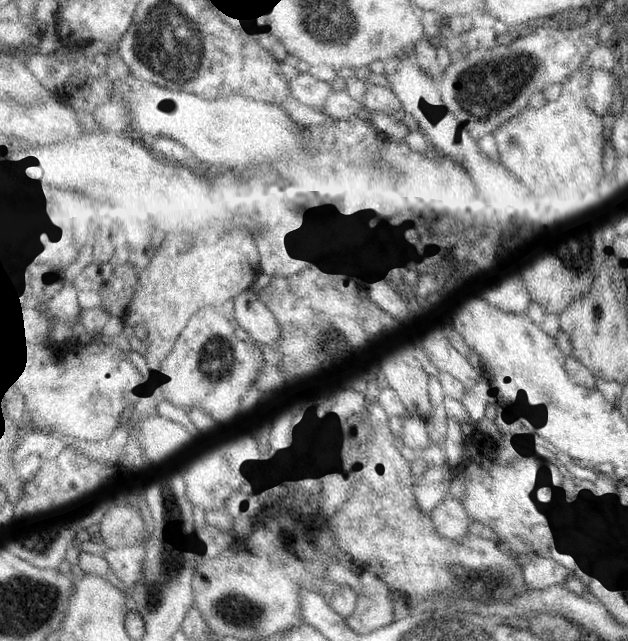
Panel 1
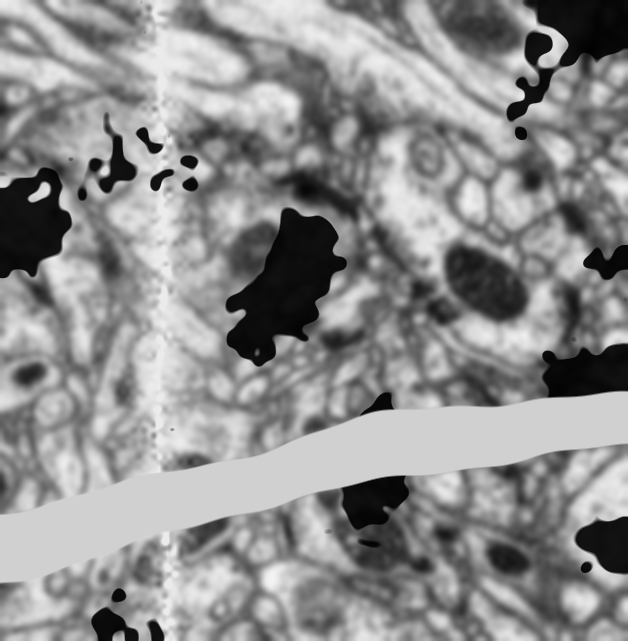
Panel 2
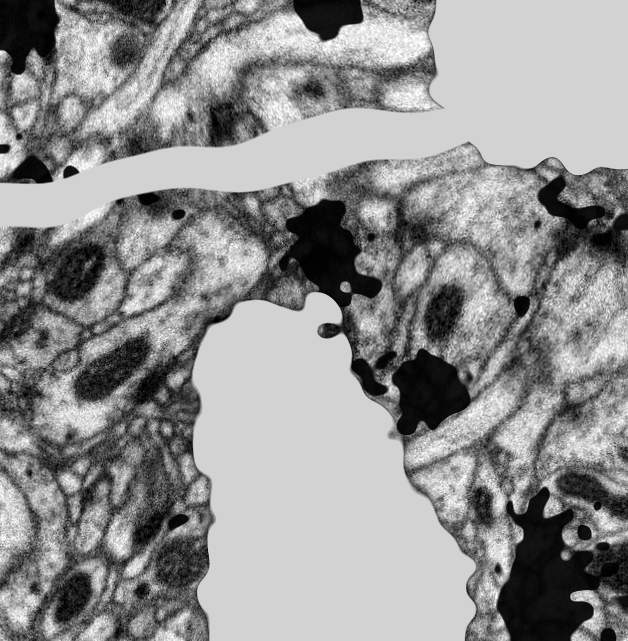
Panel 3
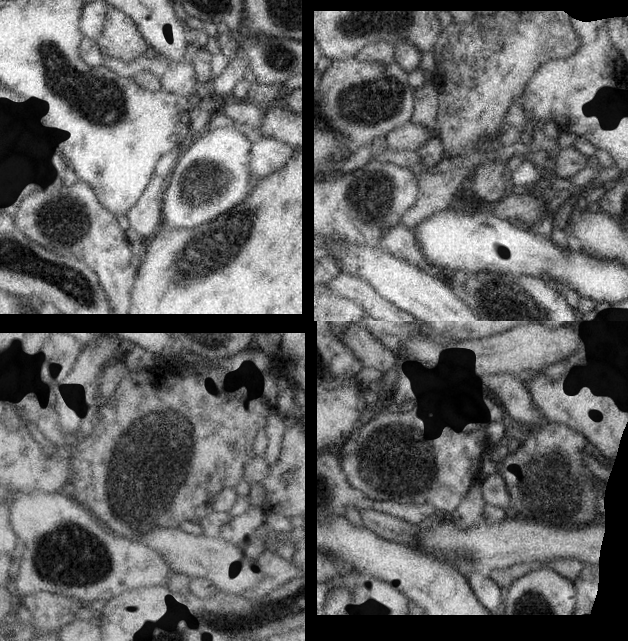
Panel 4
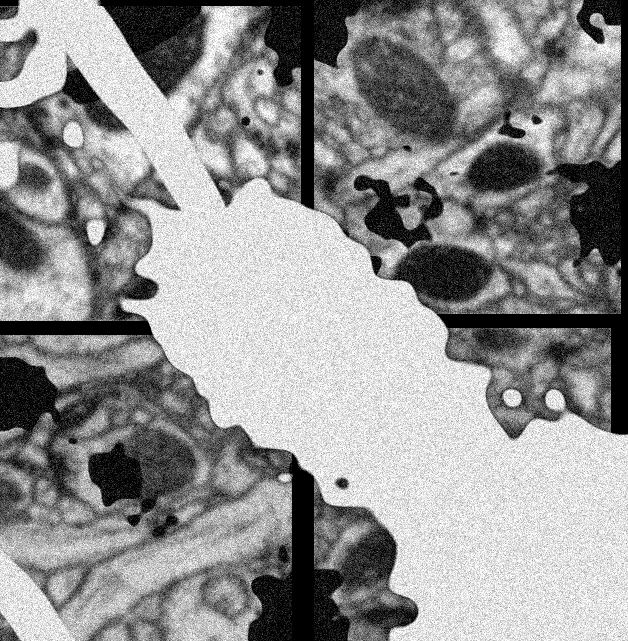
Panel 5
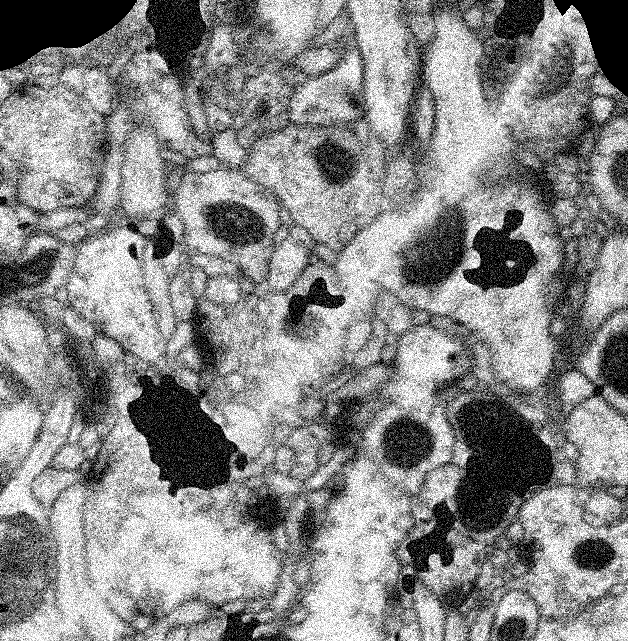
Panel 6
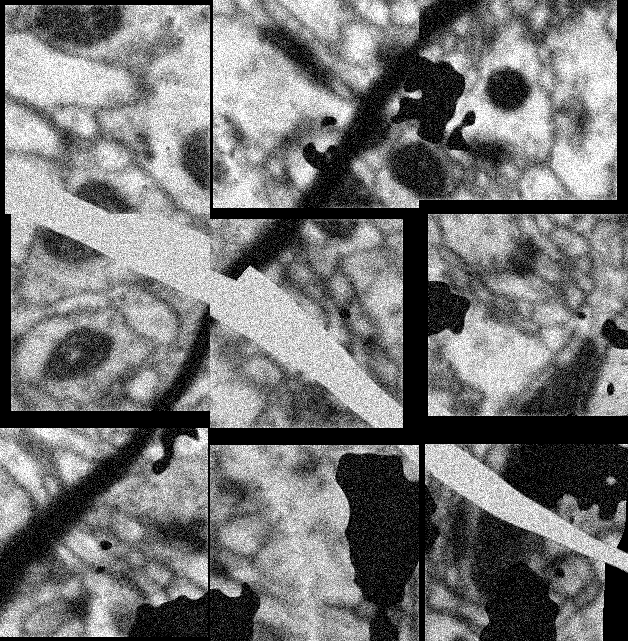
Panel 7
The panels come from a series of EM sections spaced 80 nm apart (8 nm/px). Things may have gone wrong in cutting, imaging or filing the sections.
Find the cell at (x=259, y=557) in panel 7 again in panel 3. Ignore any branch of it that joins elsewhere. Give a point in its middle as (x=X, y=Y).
(x=202, y=489)

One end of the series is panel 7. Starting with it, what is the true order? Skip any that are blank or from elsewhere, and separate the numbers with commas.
7, 6, 1, 3, 2, 5, 4

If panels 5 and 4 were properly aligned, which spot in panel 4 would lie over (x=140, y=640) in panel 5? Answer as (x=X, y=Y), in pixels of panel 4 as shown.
(x=88, y=22)

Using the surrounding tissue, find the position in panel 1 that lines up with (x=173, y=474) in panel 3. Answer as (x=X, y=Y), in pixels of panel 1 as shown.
(x=487, y=494)

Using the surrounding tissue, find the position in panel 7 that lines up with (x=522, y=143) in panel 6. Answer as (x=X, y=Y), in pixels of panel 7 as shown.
(x=153, y=51)

